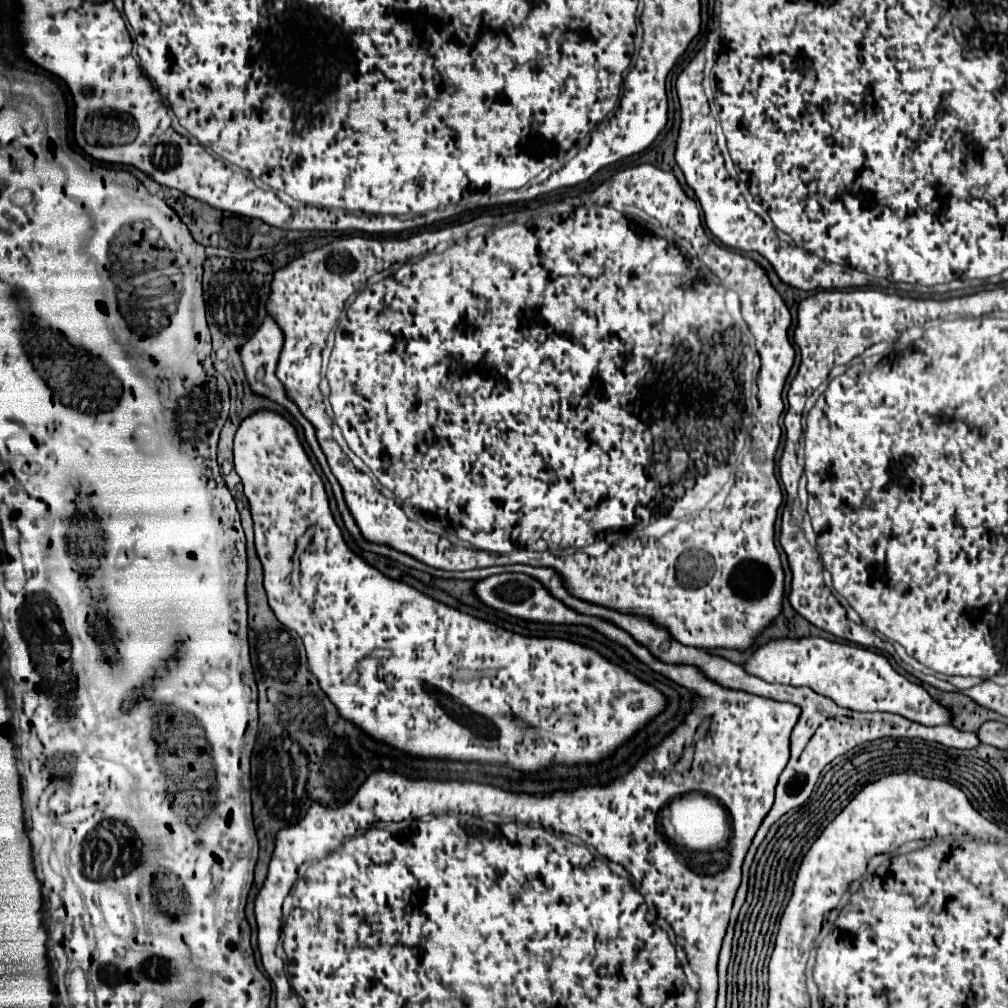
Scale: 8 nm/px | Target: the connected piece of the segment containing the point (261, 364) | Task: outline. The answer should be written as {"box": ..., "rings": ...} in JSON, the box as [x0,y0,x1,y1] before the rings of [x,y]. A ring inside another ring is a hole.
{"box":[240,318,324,458],"rings":[[[266,318],[266,322],[254,332],[254,336],[248,340],[248,344],[244,344],[244,348],[240,350],[242,366],[244,366],[244,372],[246,372],[246,380],[248,380],[250,390],[252,390],[254,394],[264,396],[264,398],[268,398],[268,400],[280,404],[282,408],[286,408],[286,410],[294,416],[294,420],[304,428],[306,442],[310,444],[314,456],[316,456],[316,458],[318,458],[318,456],[324,456],[322,450],[320,450],[320,446],[318,446],[318,442],[316,442],[316,436],[314,436],[314,428],[312,428],[312,424],[300,414],[298,406],[286,398],[284,386],[280,384],[280,380],[278,380],[276,374],[274,374],[274,372],[276,372],[276,364],[278,364],[278,356],[280,356],[280,350],[282,350],[282,344],[284,344],[284,334],[282,334],[282,330],[278,328],[278,324],[276,324],[272,318]]]}

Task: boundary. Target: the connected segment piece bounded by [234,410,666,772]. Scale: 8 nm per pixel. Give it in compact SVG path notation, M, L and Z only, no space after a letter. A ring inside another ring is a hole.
M260 410L260 412L252 414L250 418L242 420L242 424L236 432L236 438L234 438L234 470L240 476L242 486L244 486L244 496L250 502L250 512L252 512L252 520L254 520L254 538L256 538L254 544L256 544L256 552L258 552L258 558L264 568L264 590L268 594L268 604L270 604L272 612L286 628L292 628L302 638L302 642L306 646L306 654L308 654L308 666L310 666L312 674L318 678L320 688L336 704L338 712L346 720L352 720L356 726L360 726L370 736L380 738L382 742L386 742L406 754L412 754L412 756L476 760L476 762L486 762L486 764L510 764L512 768L522 770L522 772L536 772L536 770L550 766L550 764L594 764L594 762L600 762L602 758L610 756L618 746L622 746L650 718L654 718L656 714L660 714L664 710L666 700L654 686L640 682L636 676L632 676L626 670L622 670L620 666L608 662L606 658L602 658L598 652L594 652L590 648L582 648L580 644L574 644L568 640L558 640L558 638L528 638L528 636L512 634L512 632L502 630L490 622L482 622L482 620L476 620L476 618L462 614L454 608L448 608L448 606L420 594L418 590L414 590L402 582L394 582L394 580L386 578L382 572L378 572L376 568L366 564L360 556L356 556L346 546L346 542L340 534L340 528L336 526L336 522L332 518L324 484L322 484L320 476L316 474L308 454L304 452L294 426L288 420L284 420L280 414ZM308 526L316 526L316 532L314 532L310 546L300 556L300 586L294 586L290 556L296 550L298 538L308 530Z

